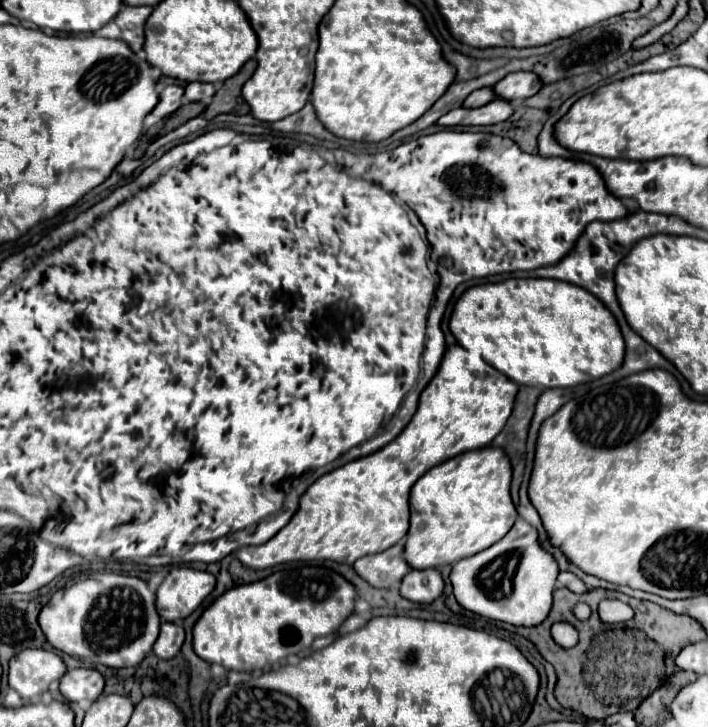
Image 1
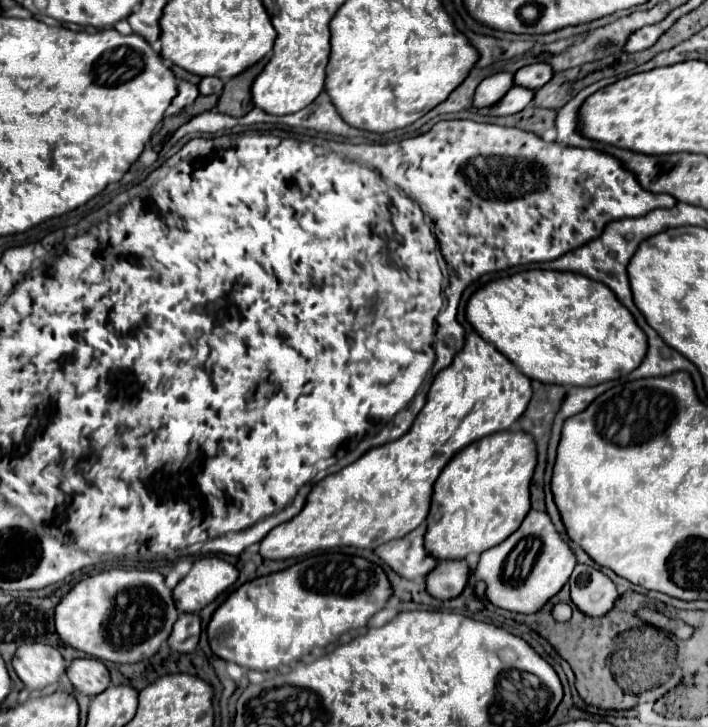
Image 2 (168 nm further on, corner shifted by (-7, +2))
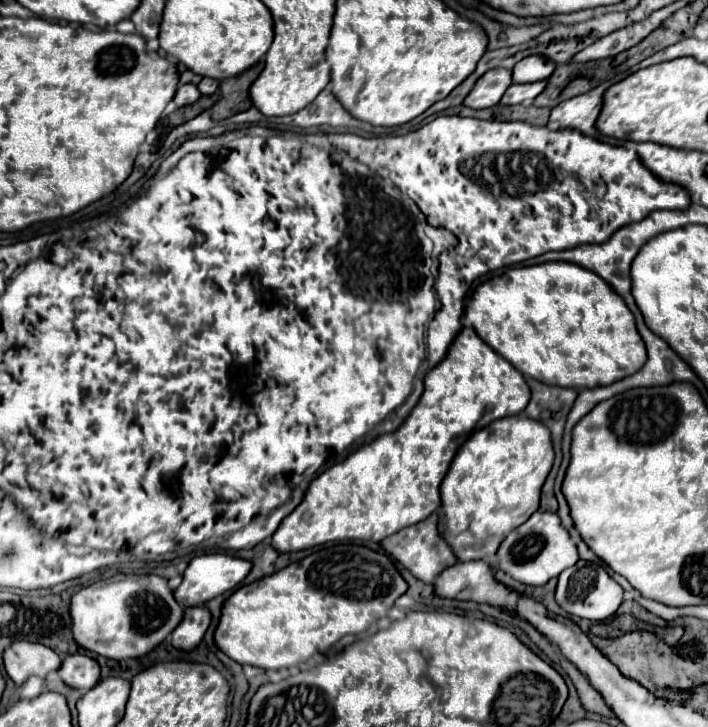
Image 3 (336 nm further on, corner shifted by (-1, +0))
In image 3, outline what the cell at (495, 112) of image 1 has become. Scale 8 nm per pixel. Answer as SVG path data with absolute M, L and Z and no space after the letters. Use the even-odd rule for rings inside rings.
M538 81L538 83L526 83L526 85L516 85L512 83L504 97L502 97L502 105L518 105L522 101L528 101L528 99L534 99L538 97L544 89L546 89L546 83L548 81Z

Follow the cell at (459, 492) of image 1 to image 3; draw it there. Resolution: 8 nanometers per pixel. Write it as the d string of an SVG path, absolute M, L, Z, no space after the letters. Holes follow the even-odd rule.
M512 415L506 419L498 419L484 429L470 435L470 439L458 449L444 481L440 487L442 493L442 507L440 507L440 521L438 529L442 537L448 541L452 551L456 553L458 561L472 561L472 559L488 559L496 555L502 539L518 525L528 521L528 517L538 511L540 507L540 493L542 485L554 465L554 445L550 439L550 431L542 427L542 423L526 417L526 415Z

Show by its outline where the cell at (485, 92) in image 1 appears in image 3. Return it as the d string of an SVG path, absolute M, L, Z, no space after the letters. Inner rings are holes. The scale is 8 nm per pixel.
M492 69L484 73L474 89L466 95L464 105L472 109L486 109L500 103L504 91L512 85L512 71L508 69Z

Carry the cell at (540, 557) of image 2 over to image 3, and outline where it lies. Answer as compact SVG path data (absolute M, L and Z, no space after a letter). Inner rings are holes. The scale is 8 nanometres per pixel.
M536 511L526 523L514 529L502 541L496 555L498 555L498 567L524 585L544 585L578 561L576 543L572 541L570 533L562 527L560 517L548 511Z

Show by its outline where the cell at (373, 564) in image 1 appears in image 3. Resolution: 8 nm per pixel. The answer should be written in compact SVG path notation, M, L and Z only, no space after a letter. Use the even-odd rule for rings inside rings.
M432 513L428 519L424 519L422 523L416 523L414 527L406 527L404 531L390 535L390 539L382 541L382 547L424 583L434 583L434 579L446 567L456 563L456 555L452 553L450 545L444 541L444 537L440 537L440 533L438 533L438 513Z

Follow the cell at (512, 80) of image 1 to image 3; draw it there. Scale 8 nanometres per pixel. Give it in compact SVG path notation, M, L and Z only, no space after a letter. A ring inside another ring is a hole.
M530 55L526 59L522 59L514 69L514 83L536 83L536 81L544 81L554 73L556 65L550 63L550 59L546 59L544 55Z

